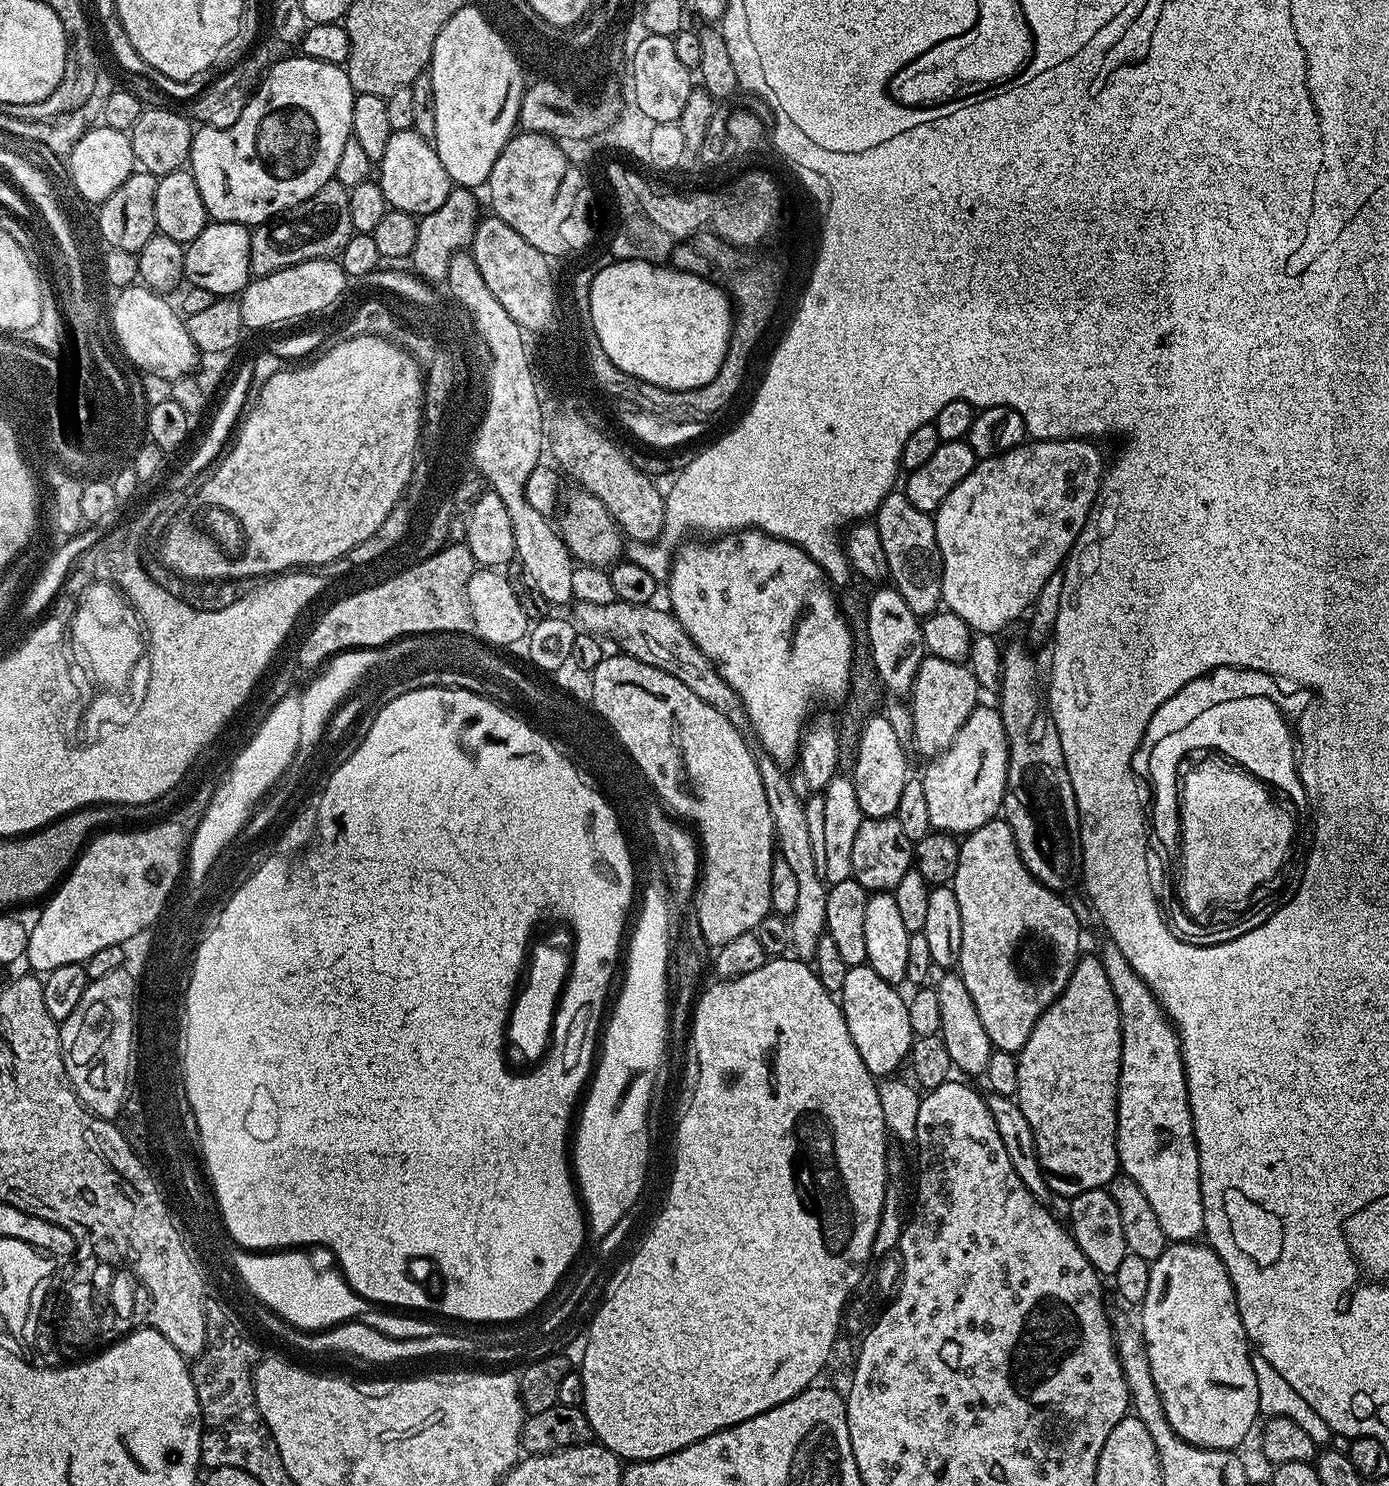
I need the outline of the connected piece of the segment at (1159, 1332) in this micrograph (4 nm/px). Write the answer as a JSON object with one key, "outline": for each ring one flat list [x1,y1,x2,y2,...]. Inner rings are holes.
{"outline":[[1169,1243,1164,1253,1151,1261,1149,1286,1138,1319,1144,1327,1154,1386,1158,1386,1158,1394,1172,1429,1186,1442,1199,1448,1236,1450,1251,1434,1252,1427,1254,1432,1256,1416,1261,1415,1258,1378,1254,1378,1248,1335,1238,1314,1232,1281,1222,1274,1218,1257,1207,1255,1200,1256,1199,1250,1192,1244]]}

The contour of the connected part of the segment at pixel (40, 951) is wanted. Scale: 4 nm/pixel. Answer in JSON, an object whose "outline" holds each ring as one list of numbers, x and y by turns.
{"outline":[[108,830,100,835,81,851,62,883,51,893,49,904,41,910,36,925,31,925,26,964,33,968,29,968,33,973,47,974,63,964,83,964,90,954,105,946,123,944,139,931,152,928,164,916,169,900,177,891,182,876,180,853,185,851,185,847,175,832]]}

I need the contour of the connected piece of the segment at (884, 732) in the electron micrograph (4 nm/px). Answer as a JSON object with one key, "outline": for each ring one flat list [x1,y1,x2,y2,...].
{"outline":[[877,714,868,719,860,735,860,744,856,748,856,762,851,769,850,777,854,790,857,791,858,804,867,819,897,815,896,807,899,806,900,799,904,796,904,787,908,784,908,760,904,757,904,744,900,741,899,735,901,733,891,725,889,717,884,714]]}

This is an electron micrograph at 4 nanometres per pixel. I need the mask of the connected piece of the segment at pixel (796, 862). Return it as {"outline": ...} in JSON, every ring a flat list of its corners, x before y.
{"outline":[[766,774,763,778,763,790,766,792,772,825,775,826,779,857,789,863,790,870,798,881,797,905,788,918,790,946,797,959,811,963,815,959,818,938,823,936,826,930,824,924,828,895,827,887,820,875,816,846,810,838,804,800,794,793,787,774]]}

